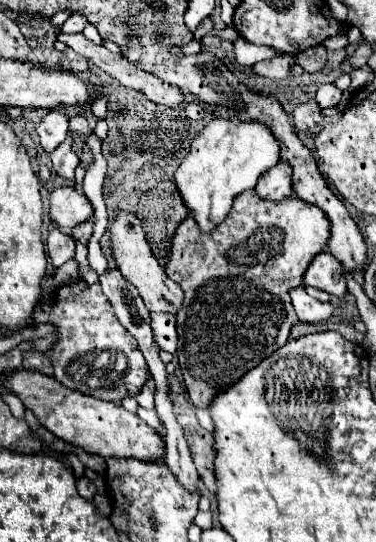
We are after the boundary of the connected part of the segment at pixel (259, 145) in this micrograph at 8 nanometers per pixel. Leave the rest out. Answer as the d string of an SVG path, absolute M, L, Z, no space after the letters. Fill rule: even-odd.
M213 119L193 141L189 155L175 171L175 185L189 215L203 233L213 233L229 215L233 201L257 185L259 177L279 161L279 143L261 123L233 123Z

